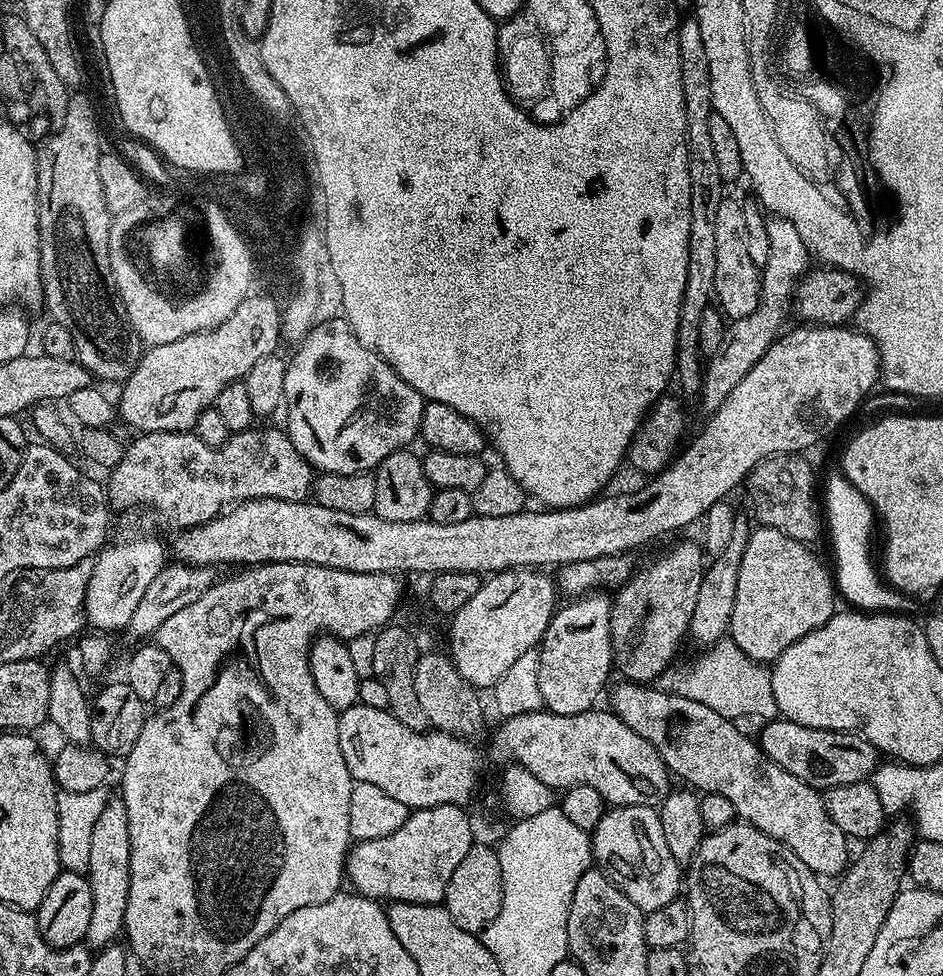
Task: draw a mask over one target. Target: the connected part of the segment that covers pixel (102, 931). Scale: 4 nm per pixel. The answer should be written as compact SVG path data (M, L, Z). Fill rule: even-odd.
M118 798L108 799L106 806L102 806L102 814L98 814L98 822L94 822L86 875L94 904L90 906L90 926L86 929L83 943L89 949L99 950L121 939L130 888L130 828L126 826L126 806Z

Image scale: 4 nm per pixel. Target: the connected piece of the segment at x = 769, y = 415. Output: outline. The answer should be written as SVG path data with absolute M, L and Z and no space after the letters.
M800 326L804 328L796 328L793 332L785 331L770 347L766 350L766 354L757 364L750 370L750 374L746 374L746 378L742 378L742 382L738 382L738 386L734 386L734 390L730 390L730 398L726 398L726 402L722 402L722 406L718 406L716 412L711 413L707 417L708 421L704 424L704 429L687 444L686 447L673 459L672 463L664 468L656 475L651 477L649 484L644 484L641 488L636 488L633 492L620 492L617 496L608 496L609 494L601 495L595 500L589 500L586 504L579 504L577 508L558 508L555 510L539 510L540 512L531 512L525 510L518 514L506 514L506 518L490 518L489 516L478 516L473 514L470 518L466 518L466 522L457 522L451 526L438 526L427 518L415 520L414 522L386 522L380 516L372 512L363 512L362 514L346 514L342 510L330 510L330 506L322 506L315 502L305 502L303 500L275 500L274 498L262 498L261 500L244 500L241 504L229 507L227 510L220 513L210 522L200 524L197 528L186 528L179 533L180 537L176 540L176 556L175 559L182 564L195 564L197 566L217 566L216 564L240 564L236 566L255 566L258 564L313 564L314 566L326 566L334 570L346 570L347 572L365 572L366 574L374 574L375 572L390 572L393 574L405 574L404 572L428 572L427 574L435 574L437 572L479 572L481 574L495 574L498 572L507 572L509 568L531 568L533 570L548 570L551 564L555 566L563 566L573 564L574 562L584 562L593 560L602 556L617 556L619 554L629 553L632 549L638 548L642 544L648 544L651 540L656 540L659 536L664 536L667 532L676 532L679 528L684 528L687 524L703 521L706 510L710 510L710 506L714 506L714 502L731 497L731 492L738 489L748 479L748 473L752 472L758 463L770 456L780 453L803 453L805 448L811 448L818 445L823 436L828 436L843 420L848 420L856 412L856 407L865 403L866 397L875 389L875 384L881 379L880 371L880 349L878 345L870 339L870 337L852 326Z

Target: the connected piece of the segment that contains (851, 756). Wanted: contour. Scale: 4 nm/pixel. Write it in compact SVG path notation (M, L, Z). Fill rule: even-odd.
M773 718L761 728L760 749L782 770L817 790L867 781L878 767L876 747L856 732L811 728L783 718Z

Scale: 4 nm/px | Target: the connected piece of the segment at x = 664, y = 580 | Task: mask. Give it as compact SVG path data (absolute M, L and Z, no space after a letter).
M684 540L666 549L645 568L637 567L611 597L612 662L625 681L656 682L664 671L669 671L668 663L675 658L684 636L686 640L689 635L688 626L694 614L694 602L698 602L698 586L702 586L705 567L703 547L697 541L695 544L692 540Z

